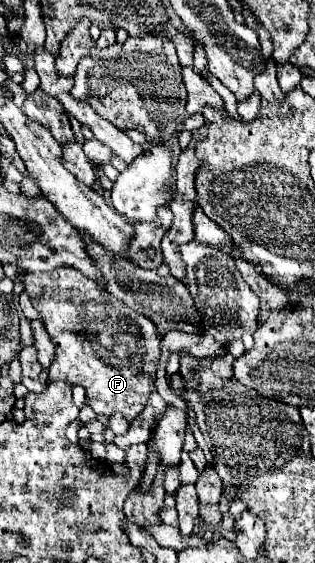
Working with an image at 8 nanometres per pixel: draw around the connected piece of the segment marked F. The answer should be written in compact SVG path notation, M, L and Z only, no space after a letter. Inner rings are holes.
M60 267L54 272L26 272L24 288L30 296L36 312L42 316L46 330L56 346L54 364L50 364L48 374L50 382L62 380L72 386L78 384L86 390L86 404L96 412L110 416L122 412L122 416L132 422L146 406L148 396L154 392L156 382L156 364L161 356L160 343L156 326L150 318L128 310L128 312L108 312L108 294L98 290L98 284L81 272L71 267Z

